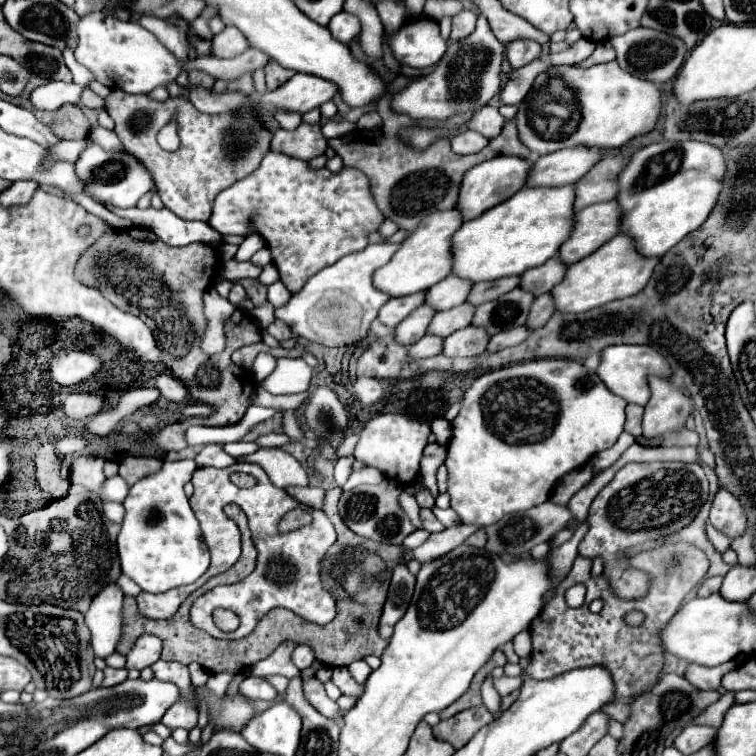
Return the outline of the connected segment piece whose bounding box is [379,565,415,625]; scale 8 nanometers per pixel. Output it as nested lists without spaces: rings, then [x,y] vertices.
[[[397,565],[393,569],[389,595],[387,595],[379,625],[395,625],[405,615],[413,595],[413,587],[415,587],[415,577],[409,573],[407,567]]]

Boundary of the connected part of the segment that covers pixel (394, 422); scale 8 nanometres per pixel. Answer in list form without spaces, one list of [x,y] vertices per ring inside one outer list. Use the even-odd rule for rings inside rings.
[[[385,413],[377,415],[367,421],[359,435],[359,443],[355,447],[355,457],[363,459],[369,467],[381,469],[389,479],[409,485],[415,481],[417,471],[419,471],[419,459],[421,453],[427,445],[427,435],[431,433],[429,423],[411,419],[407,415],[397,415],[397,413]]]

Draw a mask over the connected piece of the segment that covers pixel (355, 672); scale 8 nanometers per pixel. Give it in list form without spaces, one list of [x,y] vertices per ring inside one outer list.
[[[361,659],[361,661],[355,661],[355,663],[351,663],[349,665],[349,671],[351,671],[351,675],[353,675],[353,679],[357,681],[357,683],[365,683],[367,681],[367,677],[371,675],[371,667]]]

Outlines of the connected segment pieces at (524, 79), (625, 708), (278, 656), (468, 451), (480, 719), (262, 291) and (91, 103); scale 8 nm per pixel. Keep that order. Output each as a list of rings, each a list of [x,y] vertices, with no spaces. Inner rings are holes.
[[[537,59],[535,63],[529,63],[527,67],[523,69],[517,69],[517,71],[511,71],[507,83],[503,85],[501,93],[499,93],[499,101],[503,105],[519,105],[525,95],[529,93],[535,77],[547,69],[551,69],[553,65],[547,61],[547,59]]]
[[[615,699],[615,701],[613,701],[613,703],[609,703],[603,711],[605,711],[607,715],[611,715],[613,719],[617,719],[619,723],[625,723],[625,719],[629,717],[629,703]]]
[[[283,641],[267,659],[261,660],[247,671],[247,675],[263,677],[263,675],[282,675],[291,679],[300,676],[300,671],[291,661],[293,641]]]
[[[535,359],[529,363],[519,363],[519,365],[511,365],[511,367],[503,367],[497,371],[487,371],[485,375],[481,375],[465,393],[463,401],[461,401],[461,413],[451,421],[453,425],[453,437],[449,441],[449,453],[447,453],[447,469],[449,469],[449,487],[447,493],[451,495],[451,507],[457,511],[457,515],[461,517],[463,523],[473,523],[479,527],[487,527],[491,523],[497,523],[499,519],[503,519],[505,515],[511,513],[519,513],[519,511],[527,511],[535,505],[541,505],[543,501],[549,499],[549,493],[553,489],[553,485],[567,475],[569,471],[583,467],[593,455],[609,449],[615,445],[615,441],[619,439],[621,431],[623,431],[623,423],[625,423],[625,399],[617,397],[615,393],[611,393],[605,383],[593,373],[587,371],[583,363],[575,361],[575,359]],[[503,425],[507,427],[509,433],[509,441],[503,441]]]
[[[471,707],[467,711],[461,711],[449,719],[441,719],[435,727],[433,733],[437,739],[451,743],[455,749],[461,749],[469,739],[487,723],[493,721],[493,715],[487,711],[487,707]]]
[[[249,279],[249,285],[251,285],[251,289],[247,289],[249,299],[253,301],[253,305],[261,305],[267,299],[267,287],[257,279]]]
[[[85,89],[85,91],[81,93],[81,105],[85,105],[85,107],[97,107],[97,109],[101,109],[101,107],[105,105],[105,99],[101,99],[99,95],[95,95],[91,89]]]

